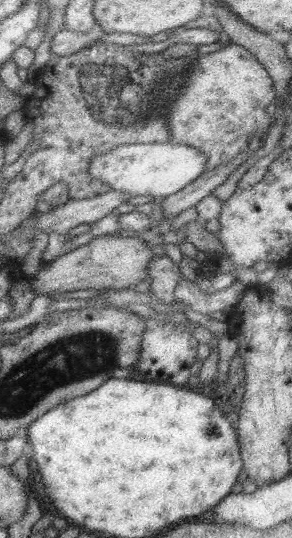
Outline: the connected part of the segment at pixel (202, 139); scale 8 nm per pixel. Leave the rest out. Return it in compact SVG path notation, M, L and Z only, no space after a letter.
M229 43L211 53L196 54L193 59L195 59L193 67L189 69L189 73L185 73L185 85L179 89L173 101L167 101L165 107L169 109L164 109L163 116L167 116L170 143L187 145L201 151L202 155L205 154L205 168L201 171L203 173L205 170L232 161L237 154L247 150L247 143L252 135L257 135L261 139L265 137L274 118L265 116L264 109L275 100L275 90L273 80L269 78L267 70L257 58L235 43Z

